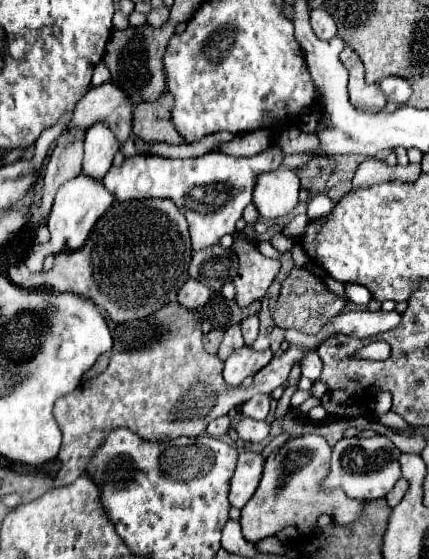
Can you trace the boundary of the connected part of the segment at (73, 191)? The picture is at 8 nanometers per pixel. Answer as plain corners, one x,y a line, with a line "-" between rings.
77,176
75,180
67,180
67,184
63,184
59,190
57,190
57,196
55,196
55,202
53,202
53,208
51,208
51,214
47,218
47,226
49,226
49,232
51,232
51,240
49,244
43,244
43,246
33,246
29,256
27,256
27,268
37,272
41,270
43,266
43,258
47,254
59,254
59,252
69,252
69,250
79,250
91,228
95,226
95,222
103,216
103,212
107,212
107,208
111,208
113,204
113,194
107,192
107,188
99,182
99,180
91,180
89,176

